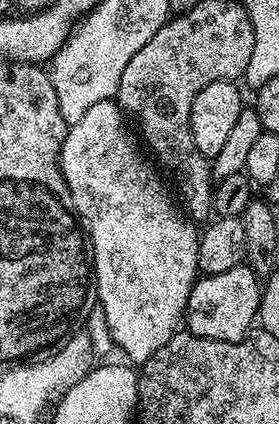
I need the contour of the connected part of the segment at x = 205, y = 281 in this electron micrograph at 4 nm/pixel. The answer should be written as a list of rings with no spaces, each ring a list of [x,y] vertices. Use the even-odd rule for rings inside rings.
[[[245,262],[232,266],[221,274],[198,275],[187,298],[184,327],[199,338],[215,338],[223,342],[239,342],[250,335],[254,327],[262,281]],[[250,327],[250,328],[249,328]]]

